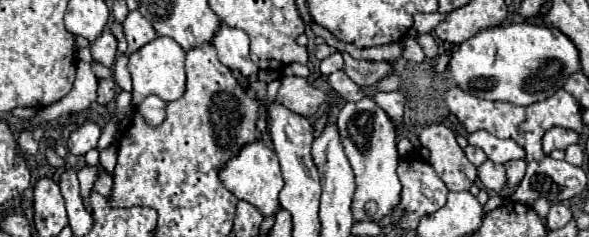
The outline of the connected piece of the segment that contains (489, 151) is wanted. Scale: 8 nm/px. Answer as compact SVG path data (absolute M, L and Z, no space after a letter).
M474 131L468 137L468 143L474 147L480 147L490 161L494 163L506 163L512 159L524 159L522 147L518 147L512 139L500 139L494 137L488 131Z

